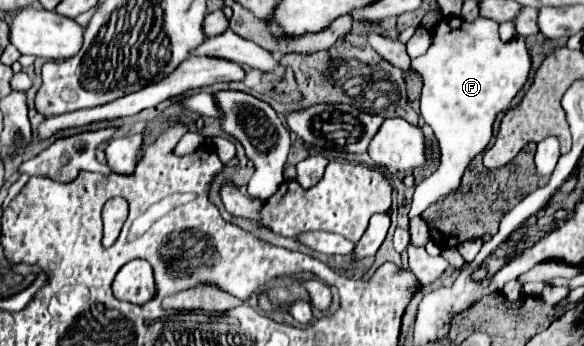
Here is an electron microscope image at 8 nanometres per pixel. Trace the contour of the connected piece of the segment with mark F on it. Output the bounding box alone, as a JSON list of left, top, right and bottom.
[409,18,531,219]

